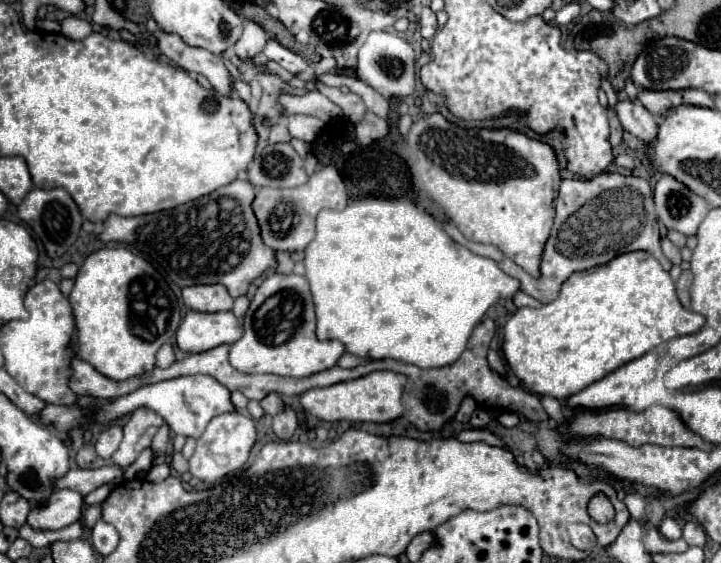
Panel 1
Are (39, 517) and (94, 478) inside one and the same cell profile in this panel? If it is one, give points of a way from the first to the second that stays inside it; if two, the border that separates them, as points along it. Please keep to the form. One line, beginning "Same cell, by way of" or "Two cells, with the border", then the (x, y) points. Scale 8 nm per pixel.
Two cells, with the border (56, 489), (74, 489), (75, 491), (82, 493), (84, 496)

